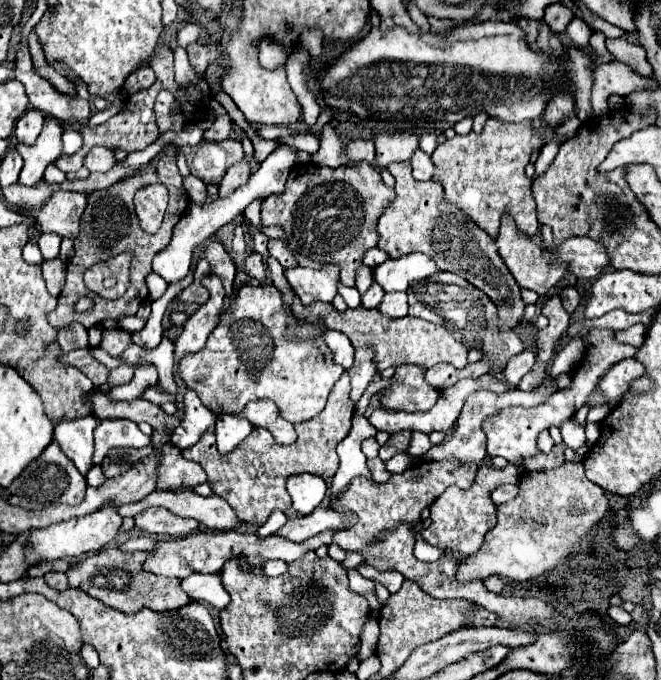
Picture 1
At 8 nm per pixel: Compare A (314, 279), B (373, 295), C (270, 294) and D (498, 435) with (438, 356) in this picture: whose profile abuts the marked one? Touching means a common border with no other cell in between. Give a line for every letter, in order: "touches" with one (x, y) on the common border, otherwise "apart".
A: touches (310, 303)
B: touches (368, 307)
C: touches (309, 318)
D: apart

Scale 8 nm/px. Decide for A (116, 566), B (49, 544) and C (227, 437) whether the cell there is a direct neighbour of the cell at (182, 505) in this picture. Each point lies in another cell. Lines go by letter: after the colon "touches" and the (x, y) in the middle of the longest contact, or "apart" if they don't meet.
A: apart
B: touches (118, 513)
C: apart

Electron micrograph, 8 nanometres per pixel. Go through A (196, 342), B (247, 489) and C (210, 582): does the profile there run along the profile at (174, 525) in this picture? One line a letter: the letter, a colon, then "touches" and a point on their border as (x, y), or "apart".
A: apart
B: apart
C: apart

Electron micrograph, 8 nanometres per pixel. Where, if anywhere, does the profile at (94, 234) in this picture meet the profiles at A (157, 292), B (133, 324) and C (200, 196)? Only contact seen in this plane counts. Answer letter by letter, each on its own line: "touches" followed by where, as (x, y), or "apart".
A: touches (147, 285)
B: touches (126, 315)
C: touches (186, 191)

